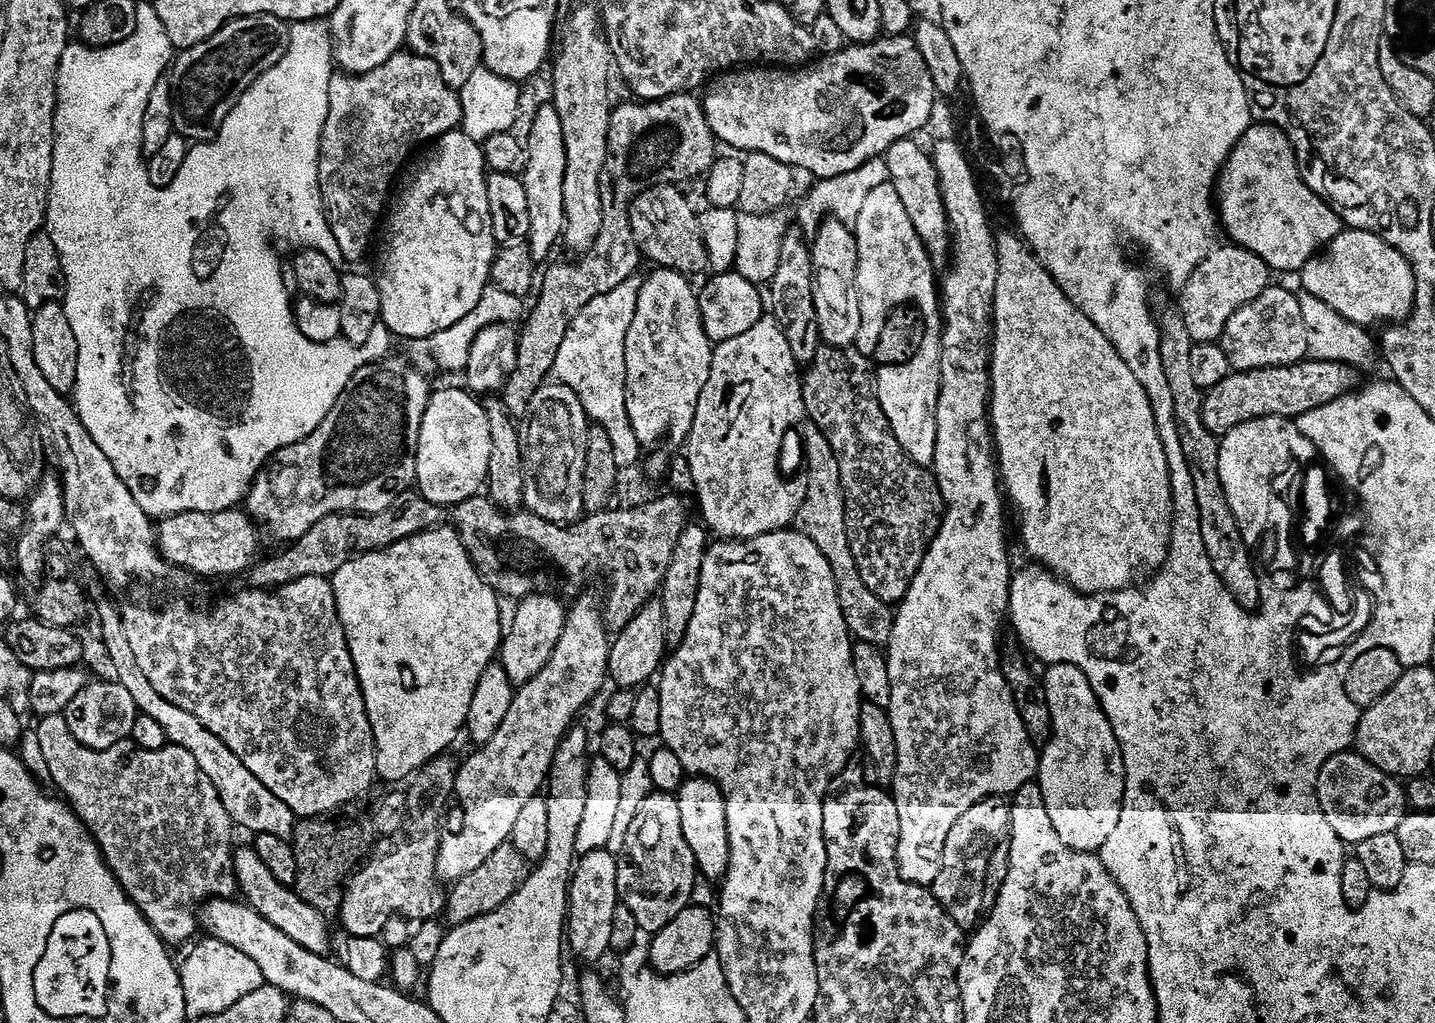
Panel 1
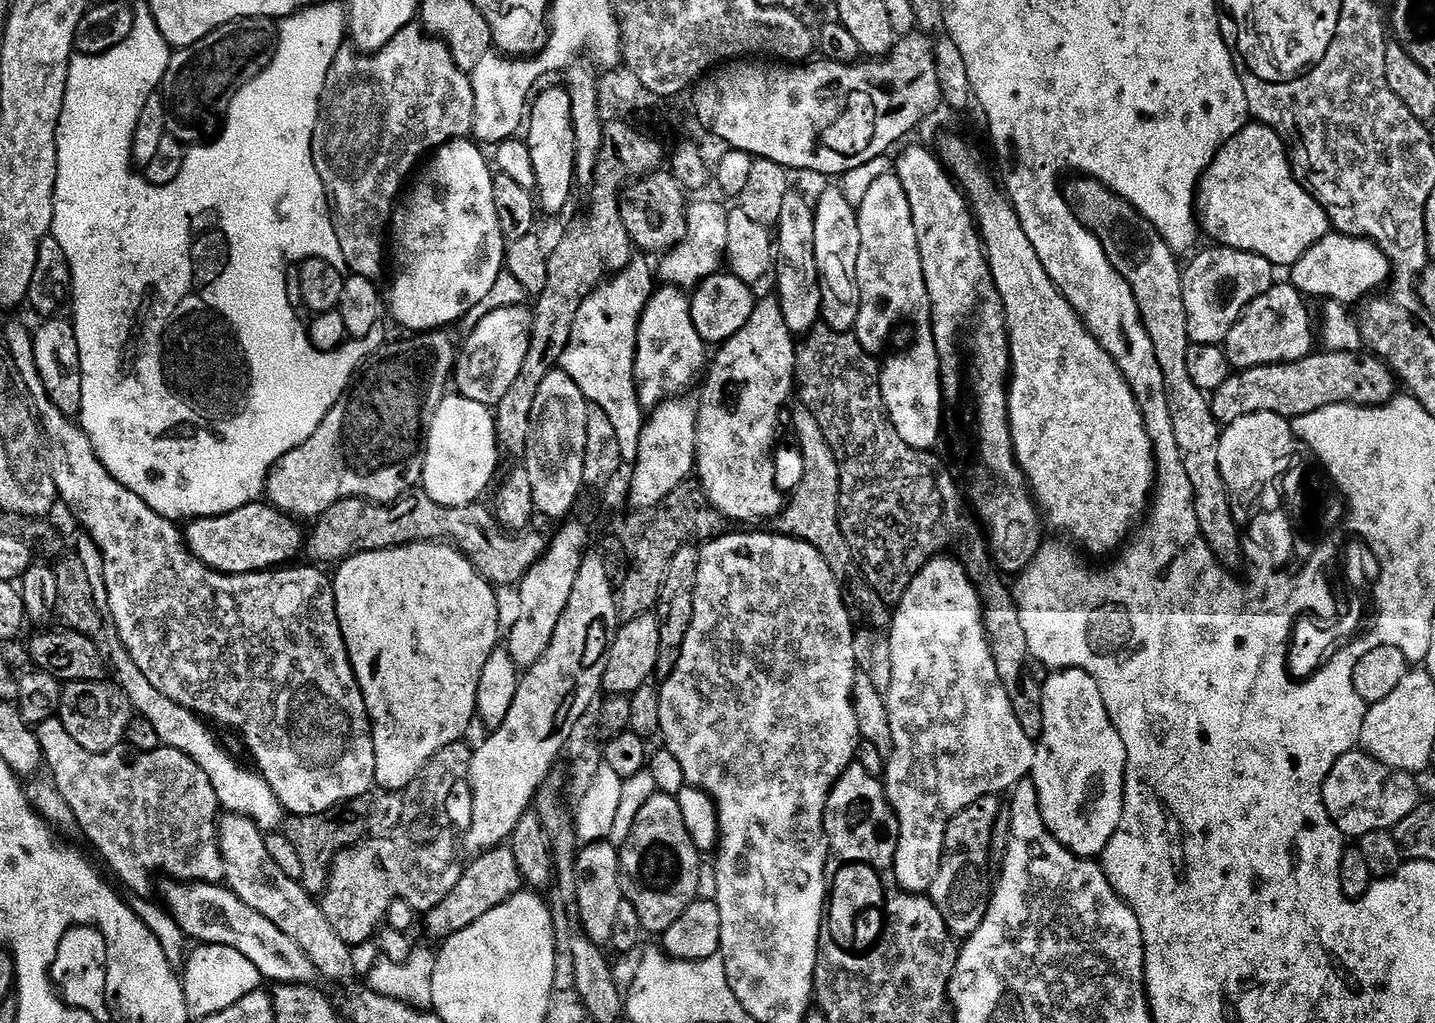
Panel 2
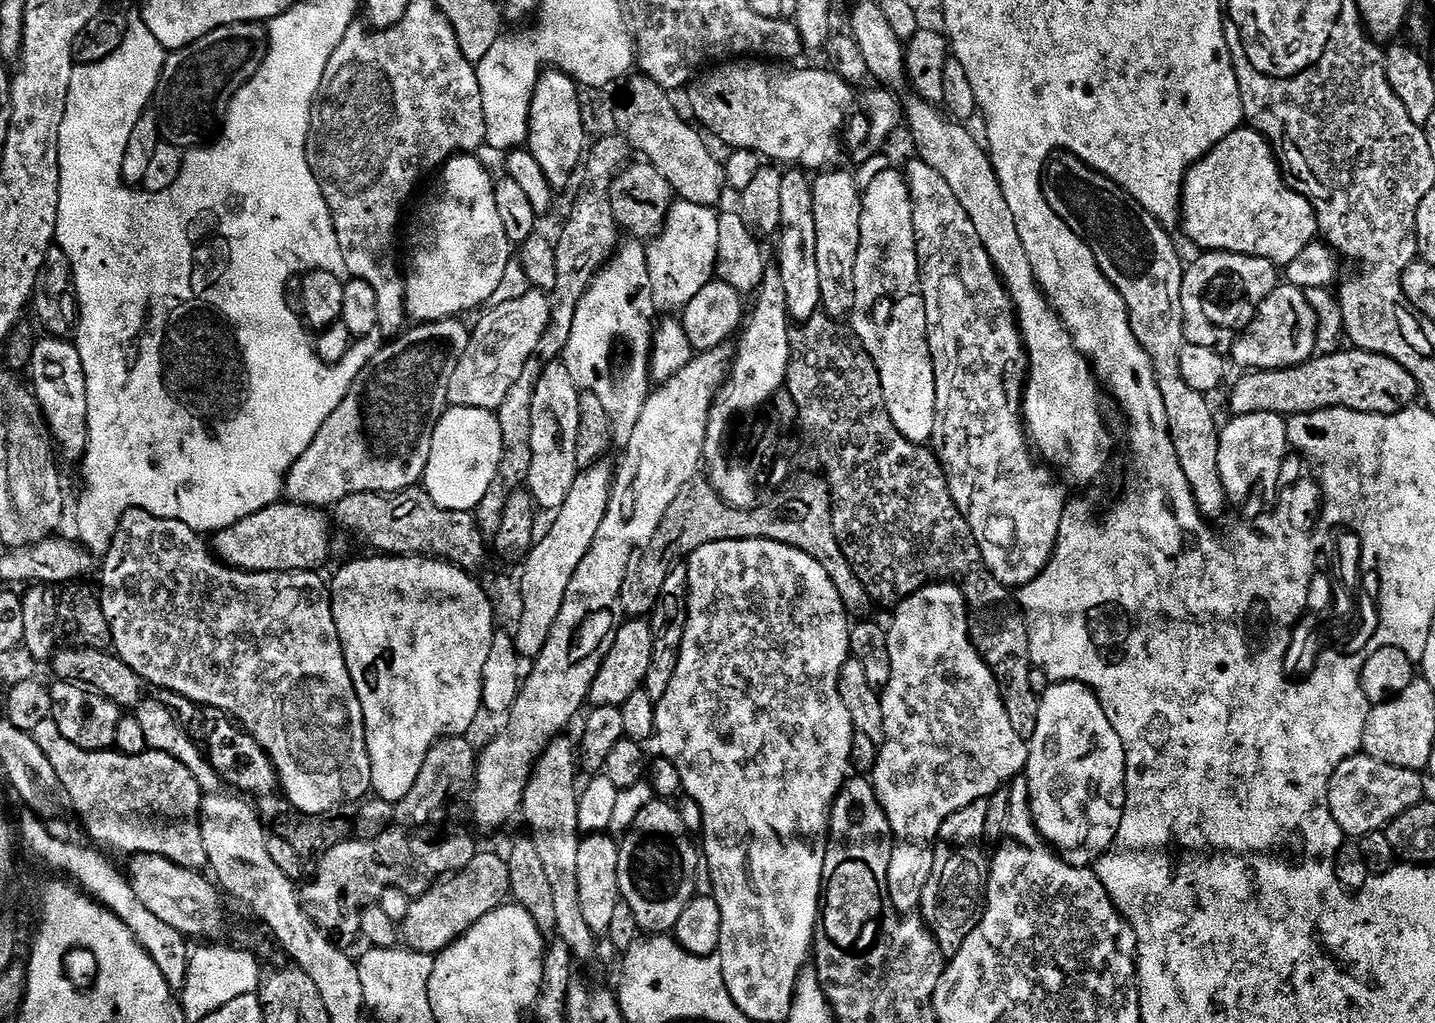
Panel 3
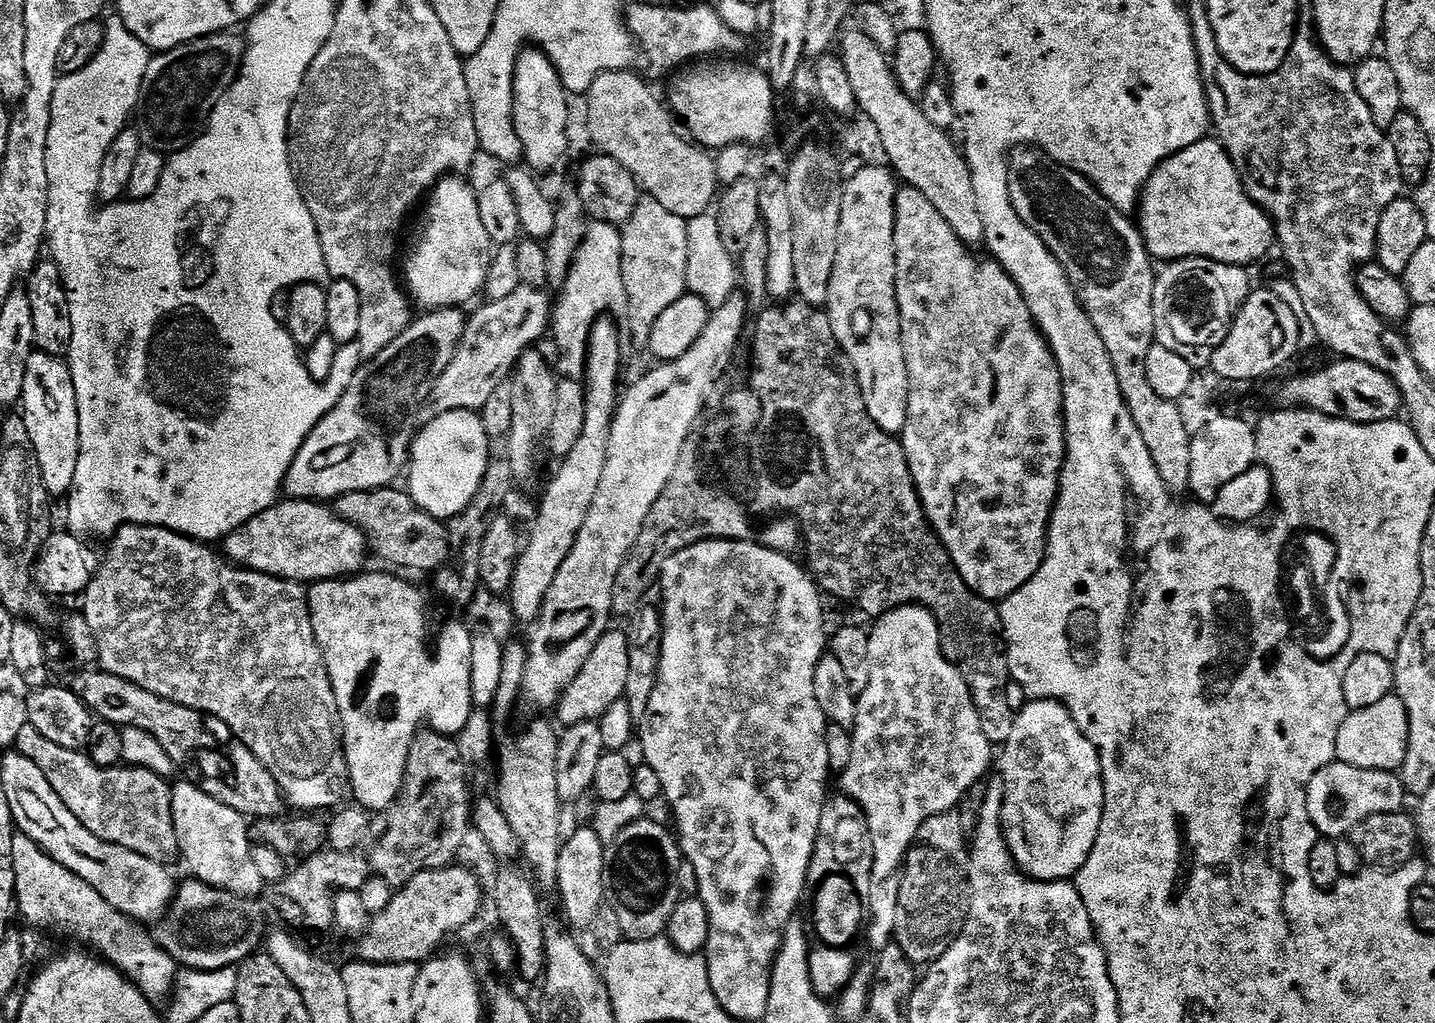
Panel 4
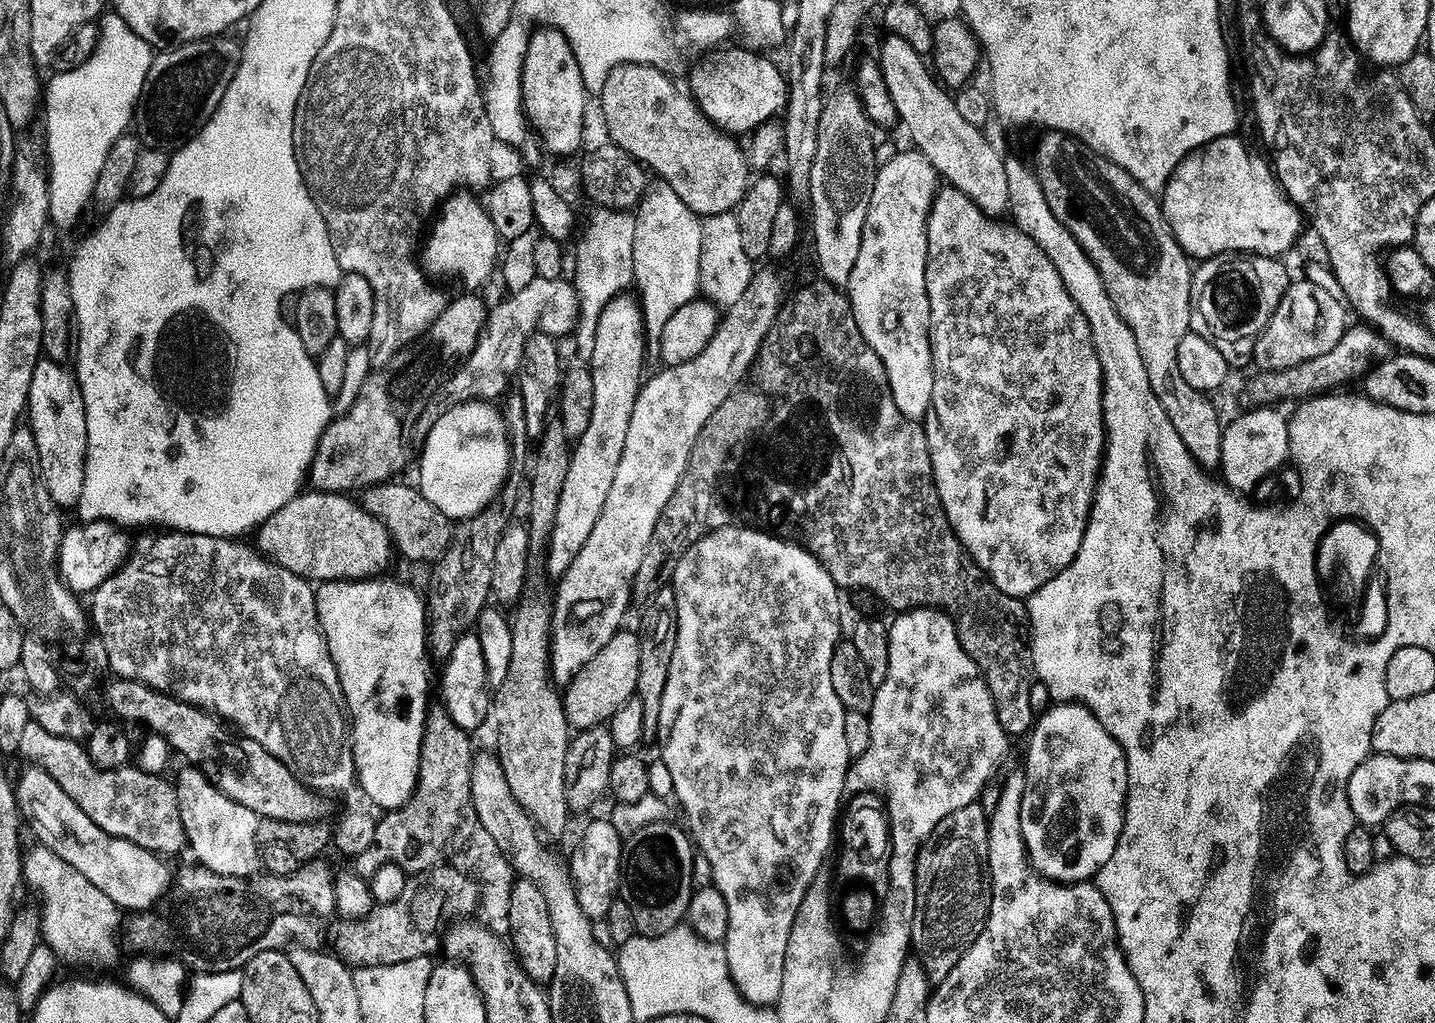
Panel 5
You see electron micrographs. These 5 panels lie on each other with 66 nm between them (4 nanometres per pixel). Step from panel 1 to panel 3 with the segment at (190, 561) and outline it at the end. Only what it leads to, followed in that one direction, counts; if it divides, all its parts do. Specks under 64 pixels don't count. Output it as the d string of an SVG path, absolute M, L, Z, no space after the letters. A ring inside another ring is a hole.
M277 502L269 508L258 510L258 514L250 514L229 528L215 533L214 552L225 564L240 568L244 572L311 572L323 569L323 564L332 556L333 521L329 513L316 506Z

